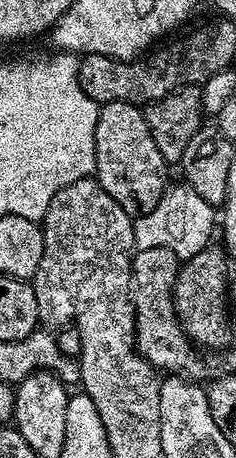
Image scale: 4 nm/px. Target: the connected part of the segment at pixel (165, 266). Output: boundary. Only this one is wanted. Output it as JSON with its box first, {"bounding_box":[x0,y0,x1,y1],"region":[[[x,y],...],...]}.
{"bounding_box":[133,247,197,376],"region":[[[153,247],[146,250],[138,249],[133,256],[133,312],[137,315],[137,348],[140,354],[161,372],[182,372],[193,376],[197,370],[197,358],[193,355],[194,343],[186,334],[186,327],[179,317],[178,307],[174,303],[174,290],[177,282],[179,259],[175,252],[167,247]]]}

